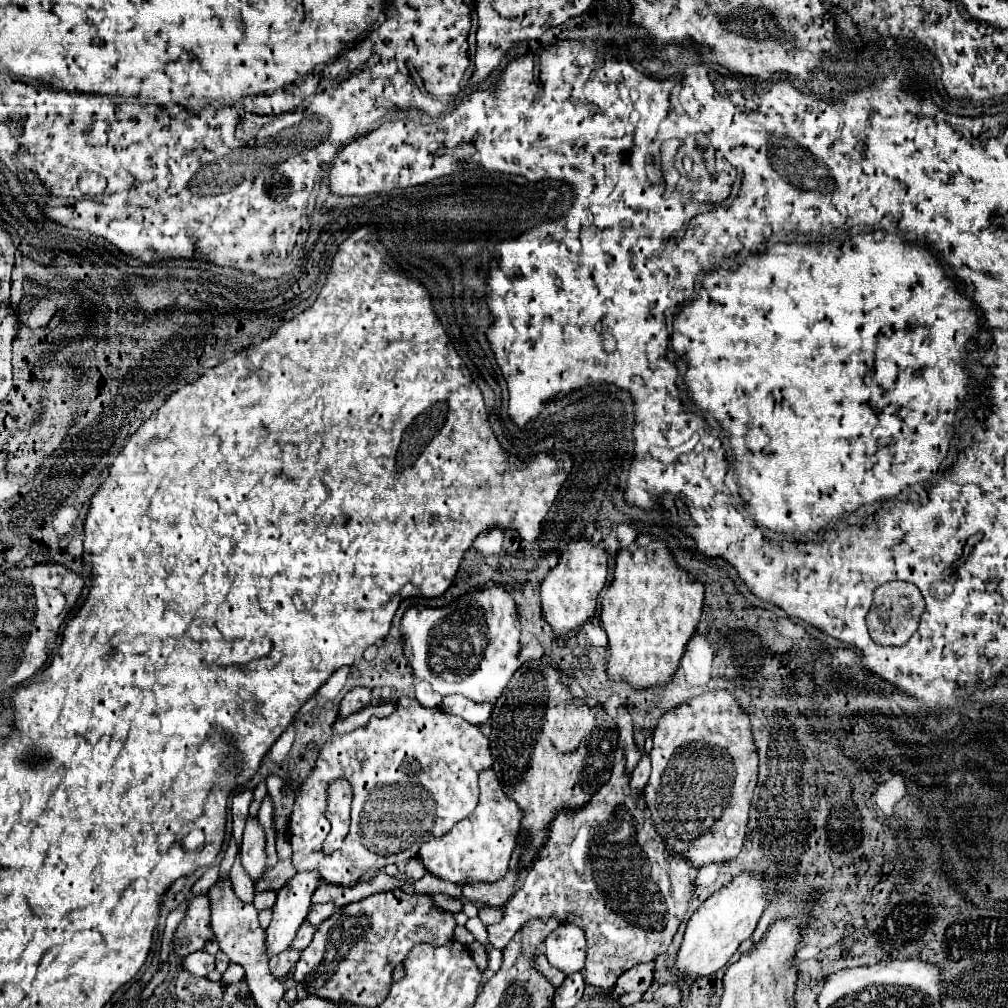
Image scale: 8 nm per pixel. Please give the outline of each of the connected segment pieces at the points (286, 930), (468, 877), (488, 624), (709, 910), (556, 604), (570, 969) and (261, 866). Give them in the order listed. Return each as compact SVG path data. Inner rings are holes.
M296 873L292 881L278 891L278 899L272 907L274 917L266 929L266 953L270 953L270 957L292 945L300 923L310 911L310 899L318 881L318 873Z
M492 769L478 775L480 799L478 807L469 816L458 822L446 837L438 837L422 845L418 857L428 873L452 881L456 885L466 883L494 883L506 875L512 851L518 843L520 817L522 811L518 805L508 799L502 791L502 785Z
M492 583L484 587L480 593L470 593L460 597L458 601L442 607L410 607L402 617L402 641L404 655L410 661L414 675L432 685L436 693L444 695L464 695L476 703L496 703L506 683L512 679L516 669L520 667L520 629L518 629L518 611L514 599L504 591L502 585Z
M740 873L738 877L734 877L732 883L728 883L724 889L708 897L688 921L686 937L674 963L676 971L686 977L690 975L708 977L720 971L726 963L730 963L740 943L754 933L756 923L768 905L768 901L764 899L764 891L766 891L764 875L756 873L754 877L754 873Z
M576 537L568 545L568 551L560 555L558 565L544 577L540 585L542 619L552 629L552 641L566 641L570 633L574 633L594 617L598 595L606 585L606 571L608 555L604 543L590 543L588 539Z
M560 925L546 937L544 945L546 945L546 957L550 965L558 967L566 975L584 969L586 937L580 927Z
M256 817L248 819L244 829L244 841L240 847L240 859L242 859L244 871L252 881L258 881L266 871L264 845L266 845L266 833L258 825L258 819Z

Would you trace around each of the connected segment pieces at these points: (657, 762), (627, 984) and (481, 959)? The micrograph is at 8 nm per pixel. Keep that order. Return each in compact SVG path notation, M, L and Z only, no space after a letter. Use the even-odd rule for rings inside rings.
M710 691L694 697L688 707L668 711L658 721L652 743L652 773L644 789L644 799L668 853L672 857L682 857L694 869L732 861L740 853L746 837L748 809L758 779L758 753L752 741L748 715L734 703L732 693Z
M640 963L628 969L626 973L622 973L622 977L618 979L618 985L614 987L614 991L610 991L608 1001L614 999L616 1007L638 1003L652 985L652 975L654 975L652 969L654 969L654 963Z
M474 941L474 943L470 945L470 953L472 953L472 959L474 959L474 963L478 965L478 969L486 971L486 965L488 965L488 949L486 949L482 943Z

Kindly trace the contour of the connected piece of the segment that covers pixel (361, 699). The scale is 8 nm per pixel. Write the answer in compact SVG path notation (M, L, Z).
M354 687L350 693L346 693L346 697L342 699L340 707L338 707L338 719L344 719L356 711L360 711L362 707L366 707L372 699L372 691L364 689L364 687Z

